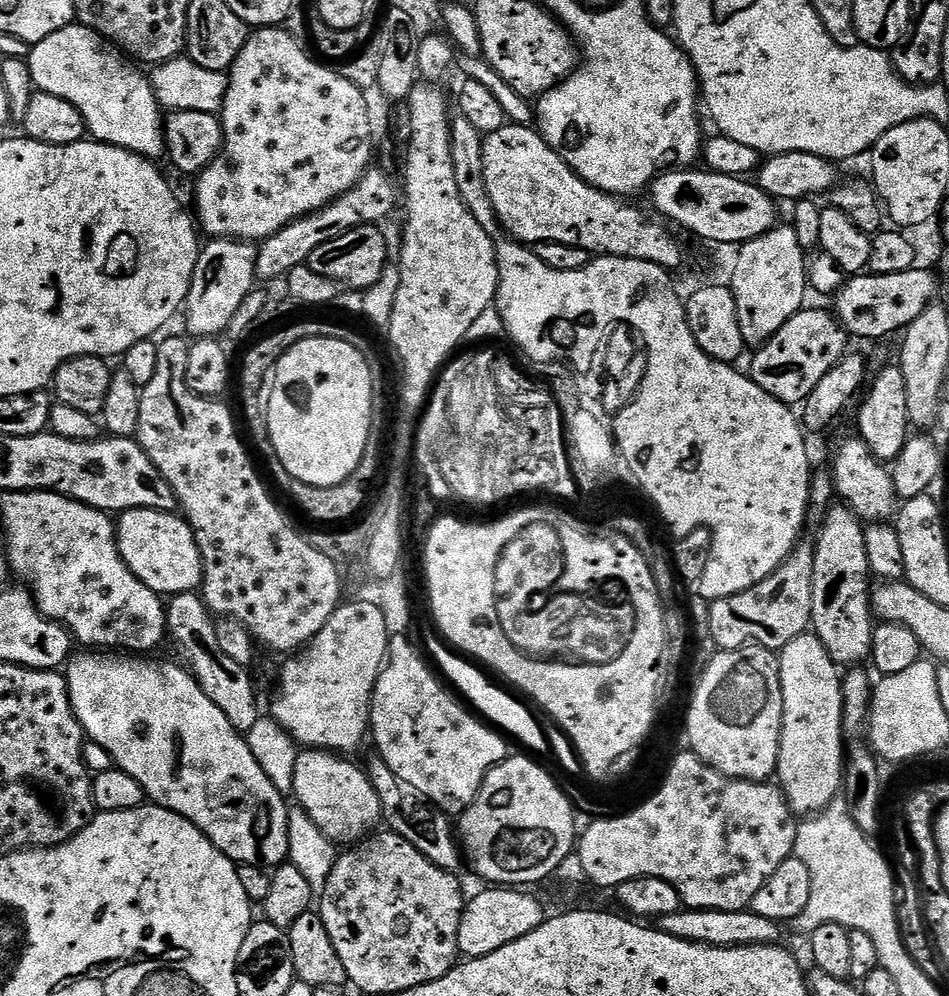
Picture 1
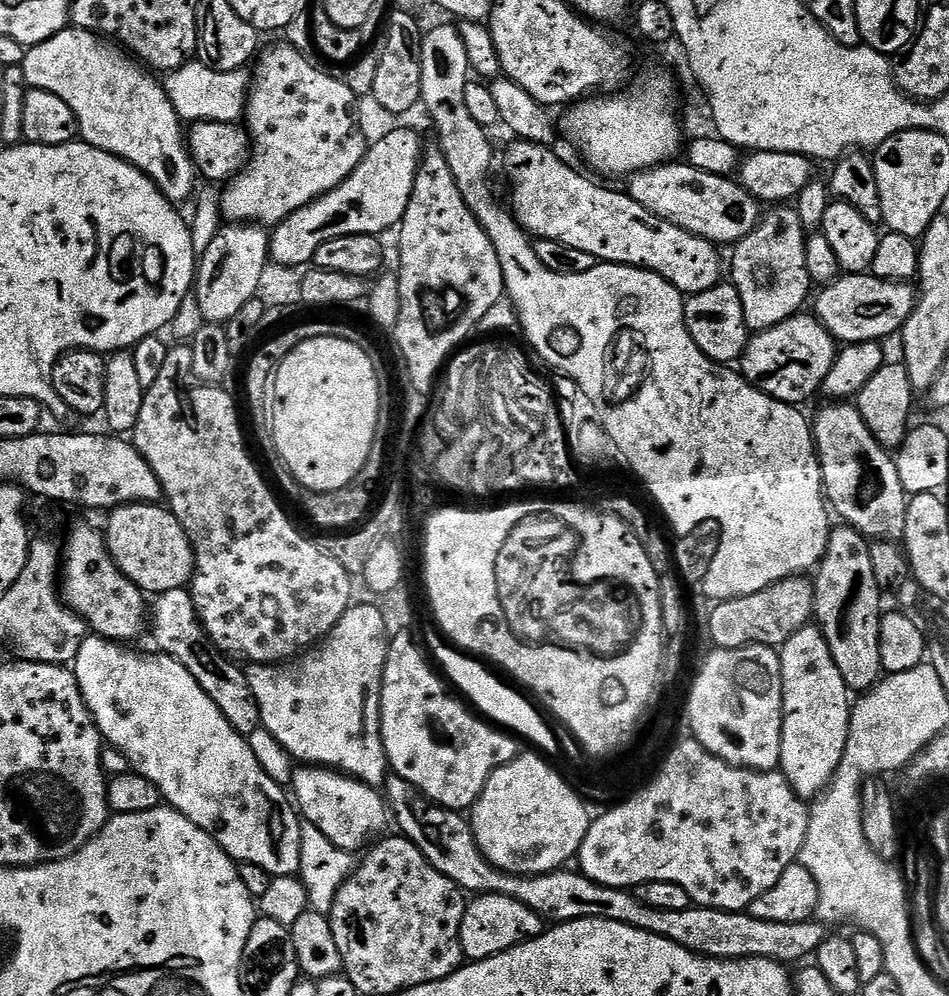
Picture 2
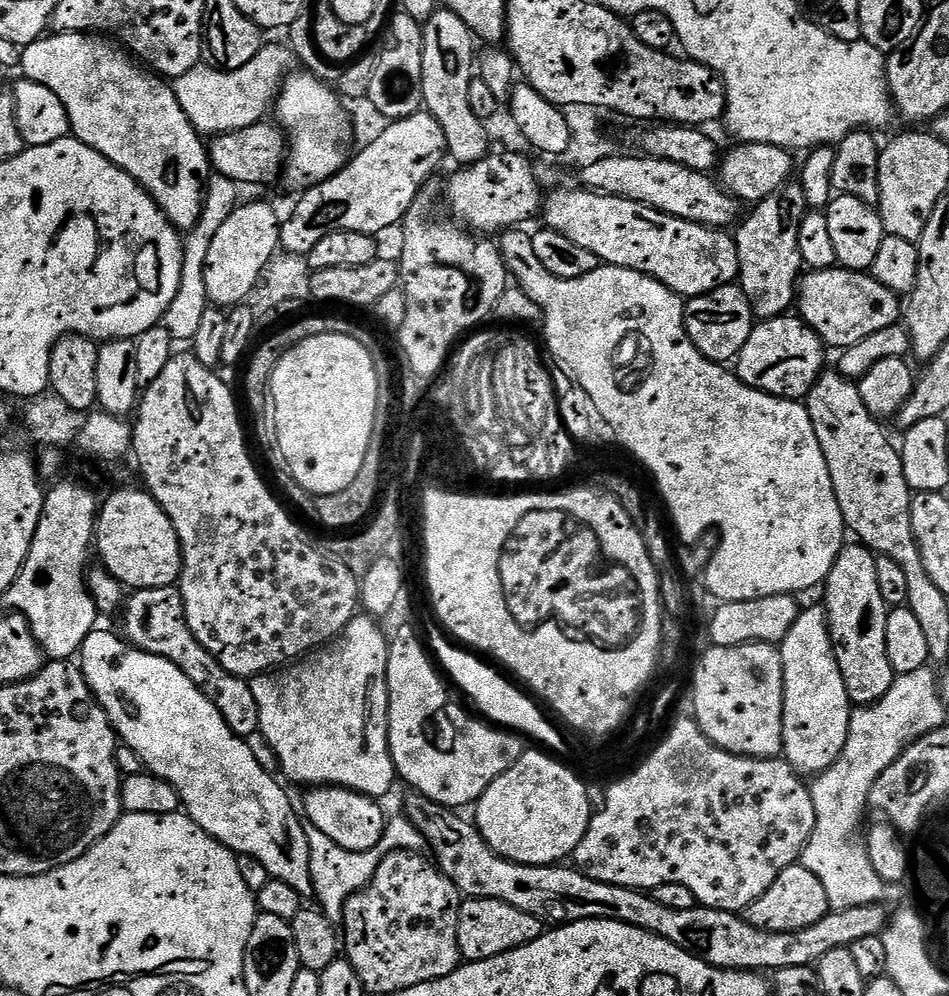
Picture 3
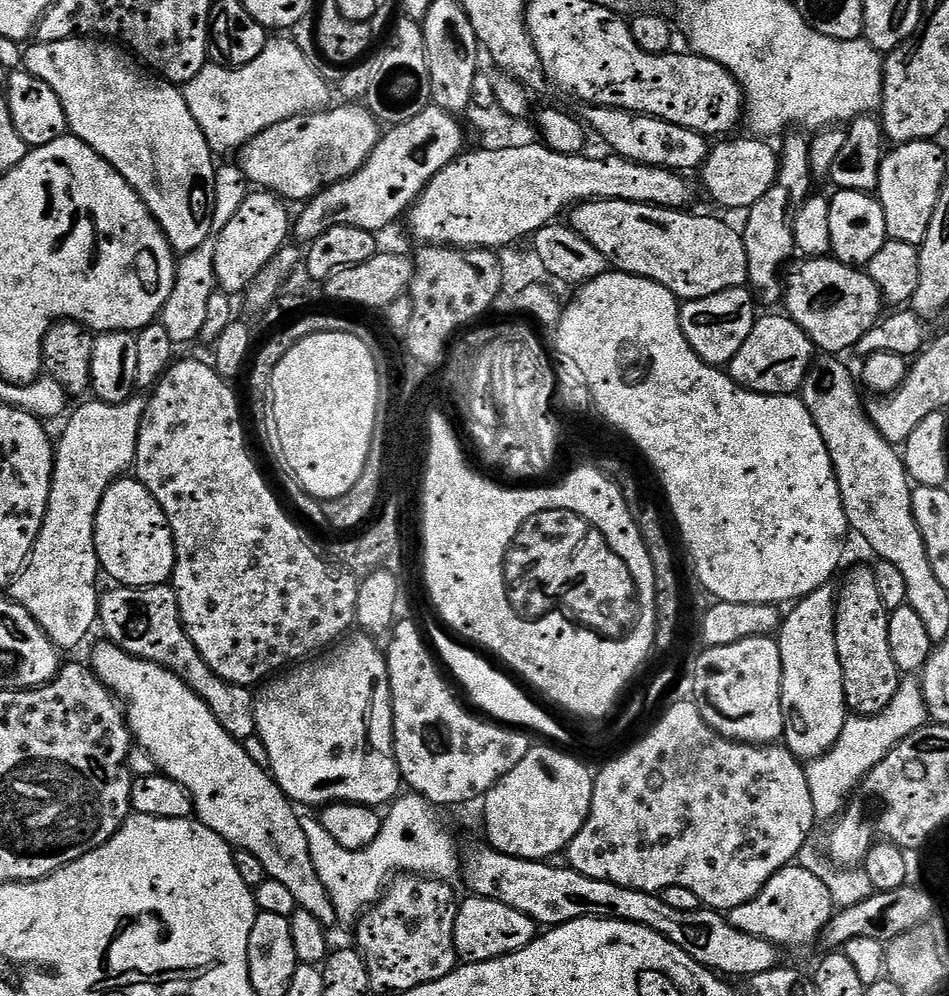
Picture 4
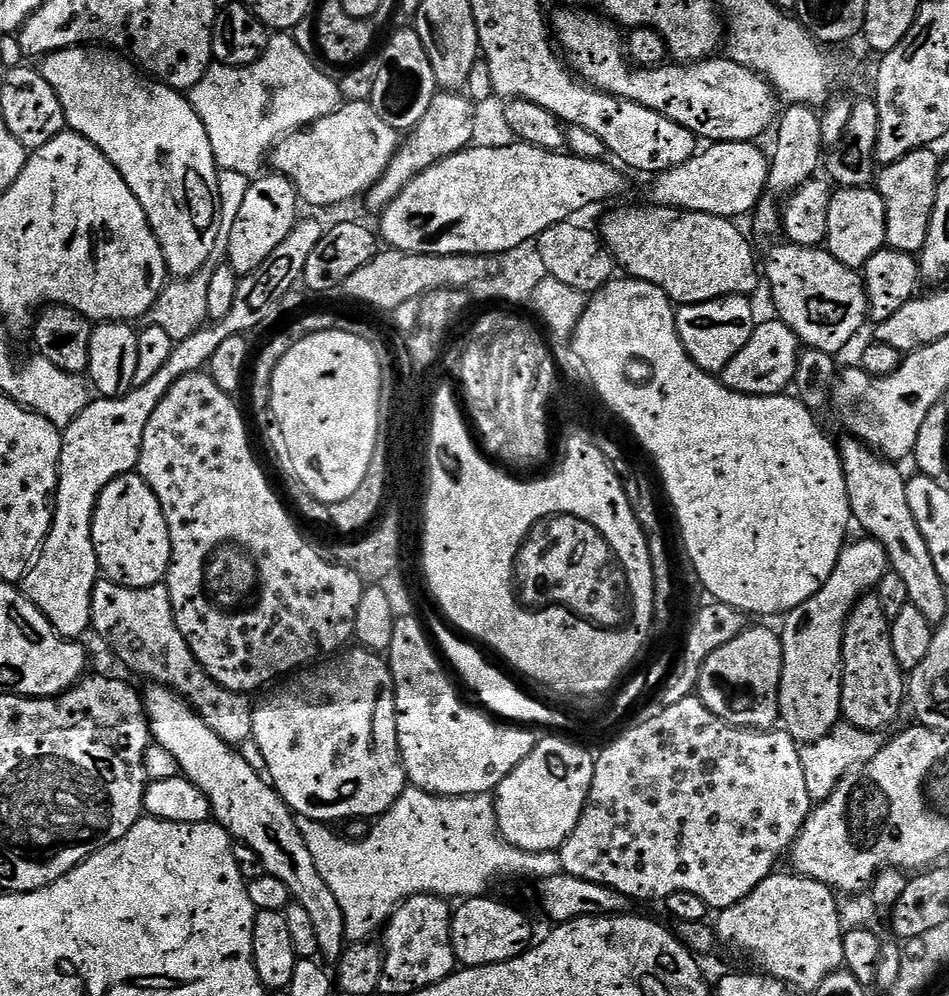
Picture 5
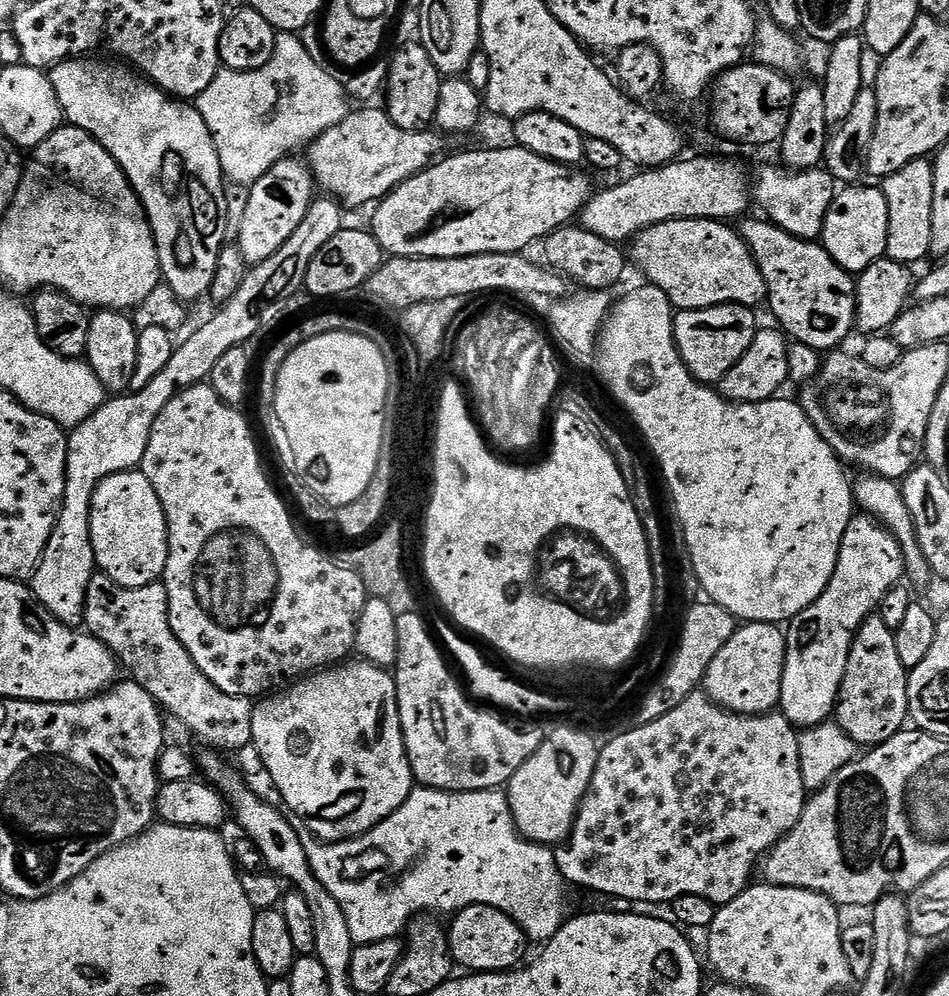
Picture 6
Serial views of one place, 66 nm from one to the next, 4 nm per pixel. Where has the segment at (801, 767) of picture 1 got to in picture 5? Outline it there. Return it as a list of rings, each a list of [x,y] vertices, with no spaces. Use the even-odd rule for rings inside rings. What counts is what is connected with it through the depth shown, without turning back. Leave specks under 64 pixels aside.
[[[871,538],[853,539],[845,543],[842,554],[826,582],[802,606],[787,613],[783,617],[784,632],[779,633],[784,647],[784,669],[780,679],[780,718],[783,731],[790,733],[797,744],[803,746],[818,742],[818,738],[826,738],[835,724],[841,723],[842,713],[842,638],[846,630],[846,622],[852,613],[857,600],[869,590],[880,585],[880,580],[890,570],[886,550],[878,541]]]

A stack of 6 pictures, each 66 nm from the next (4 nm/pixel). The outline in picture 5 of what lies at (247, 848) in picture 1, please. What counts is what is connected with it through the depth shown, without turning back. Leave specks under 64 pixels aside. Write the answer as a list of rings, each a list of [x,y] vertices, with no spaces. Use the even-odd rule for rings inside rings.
[[[148,686],[142,695],[153,741],[174,754],[174,762],[178,762],[182,775],[206,794],[215,823],[222,825],[233,841],[250,846],[250,850],[258,850],[265,873],[278,878],[278,882],[286,882],[286,890],[290,890],[293,901],[310,914],[320,941],[343,941],[346,922],[342,918],[342,906],[338,906],[334,890],[326,886],[326,878],[318,874],[288,803],[261,773],[250,767],[250,762],[246,762],[233,745],[218,738],[182,697],[163,686]]]

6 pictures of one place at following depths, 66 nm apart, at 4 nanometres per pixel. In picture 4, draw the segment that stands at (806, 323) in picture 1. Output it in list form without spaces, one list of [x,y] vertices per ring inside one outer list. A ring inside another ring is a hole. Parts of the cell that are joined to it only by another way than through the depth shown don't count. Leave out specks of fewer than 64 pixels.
[[[787,314],[781,316],[761,315],[756,321],[750,338],[742,342],[738,354],[726,366],[726,371],[735,384],[751,392],[762,392],[765,396],[791,396],[804,387],[804,379],[814,359],[812,339],[792,321]]]

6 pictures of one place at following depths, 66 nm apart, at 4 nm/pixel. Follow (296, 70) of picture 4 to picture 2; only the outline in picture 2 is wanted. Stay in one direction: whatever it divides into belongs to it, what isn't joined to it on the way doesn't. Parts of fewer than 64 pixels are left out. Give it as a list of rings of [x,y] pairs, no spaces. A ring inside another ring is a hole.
[[[199,62],[183,64],[178,70],[167,73],[162,83],[174,110],[181,121],[237,123],[244,115],[244,106],[248,102],[250,76],[247,71],[219,72]]]

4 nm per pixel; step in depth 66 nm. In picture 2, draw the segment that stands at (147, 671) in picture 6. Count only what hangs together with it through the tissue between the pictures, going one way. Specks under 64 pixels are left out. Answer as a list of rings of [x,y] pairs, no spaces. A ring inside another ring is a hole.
[[[187,587],[166,590],[159,593],[150,604],[150,636],[163,655],[174,658],[194,674],[198,686],[210,694],[214,706],[226,714],[226,722],[247,737],[254,734],[262,725],[258,702],[250,690],[248,673],[239,663],[233,662],[220,649],[215,648],[212,640],[204,632],[194,606],[194,598]]]

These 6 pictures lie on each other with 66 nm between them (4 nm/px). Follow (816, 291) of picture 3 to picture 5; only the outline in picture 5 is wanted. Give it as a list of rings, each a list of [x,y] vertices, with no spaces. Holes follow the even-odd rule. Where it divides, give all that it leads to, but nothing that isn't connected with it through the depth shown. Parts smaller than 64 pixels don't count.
[[[791,242],[776,244],[768,252],[768,261],[763,261],[762,276],[768,280],[768,288],[772,291],[772,304],[776,307],[775,315],[794,330],[801,345],[840,354],[840,351],[859,334],[864,323],[869,323],[868,295],[864,289],[864,277],[855,268],[842,266],[838,258],[834,258],[823,247],[803,248]]]

